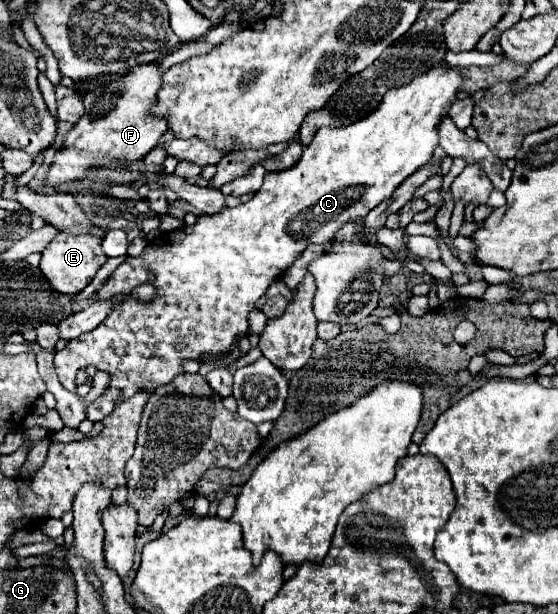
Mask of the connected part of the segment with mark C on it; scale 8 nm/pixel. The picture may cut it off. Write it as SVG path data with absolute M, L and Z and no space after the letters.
M448 66L430 68L426 74L416 76L410 84L386 92L382 104L366 118L346 128L320 128L292 168L266 172L262 188L248 202L238 204L236 208L222 208L218 214L200 214L194 226L162 232L144 248L138 258L126 256L126 260L98 290L98 298L108 300L110 296L130 292L130 288L150 282L148 272L154 272L156 280L152 284L158 288L154 302L136 304L136 300L126 300L126 304L114 308L114 312L98 328L78 336L76 342L70 342L64 350L54 354L58 380L70 392L76 390L74 378L78 368L96 366L98 370L112 374L110 388L86 410L88 420L100 422L106 418L112 412L118 392L122 392L126 398L138 390L154 392L158 386L172 382L172 378L182 372L182 360L194 358L204 362L220 352L228 352L238 336L248 334L248 312L254 310L258 298L266 294L272 280L282 276L282 272L292 266L308 242L332 242L332 236L342 224L366 216L374 206L390 198L410 174L432 158L434 148L438 146L440 122L444 116L448 116L448 110L458 100L464 80L466 76L462 72L456 72Z

